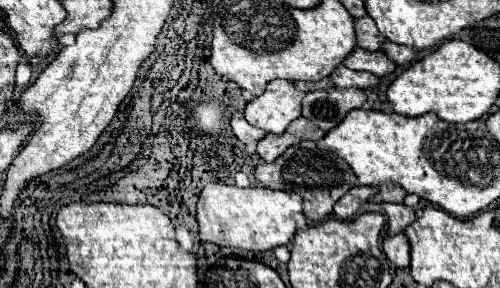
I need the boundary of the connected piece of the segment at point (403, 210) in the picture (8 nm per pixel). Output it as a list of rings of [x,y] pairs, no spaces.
[[[383,203],[383,211],[387,213],[387,219],[389,219],[387,235],[397,235],[397,233],[401,233],[407,225],[411,225],[411,223],[417,219],[417,217],[415,217],[415,209],[407,207],[407,205]]]

